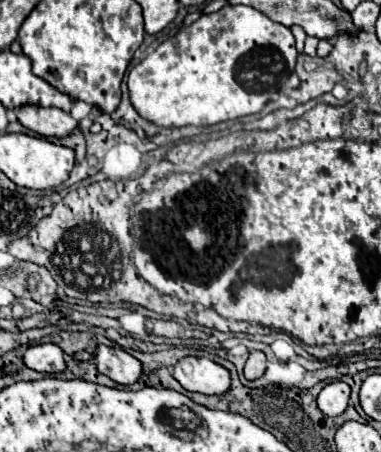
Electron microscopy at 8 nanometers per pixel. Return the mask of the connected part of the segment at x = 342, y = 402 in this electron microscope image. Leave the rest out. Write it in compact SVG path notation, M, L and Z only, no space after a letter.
M344 381L328 383L318 395L318 409L328 417L338 417L346 411L350 399L350 387Z

